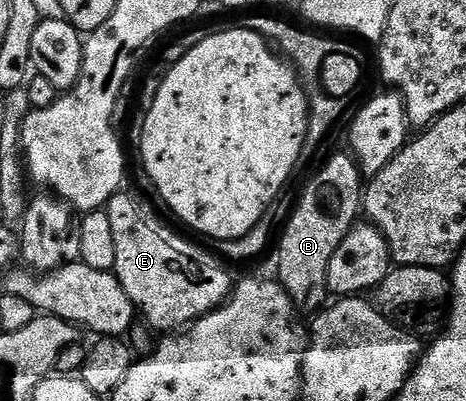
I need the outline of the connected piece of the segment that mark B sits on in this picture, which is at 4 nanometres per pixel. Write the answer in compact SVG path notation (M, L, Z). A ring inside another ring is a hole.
M334 151L329 159L308 177L309 185L302 190L293 212L291 208L288 213L283 231L275 244L276 279L301 310L305 308L317 310L326 303L327 266L331 262L331 254L339 250L339 242L347 238L347 234L353 225L358 223L363 212L361 169L357 167L356 160L348 151L341 151Z

